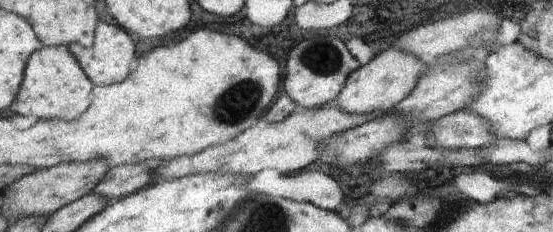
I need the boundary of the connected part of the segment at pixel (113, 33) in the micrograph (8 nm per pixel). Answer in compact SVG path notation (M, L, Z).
M99 21L90 47L68 44L68 49L94 85L107 86L125 80L135 63L136 38L125 29Z

